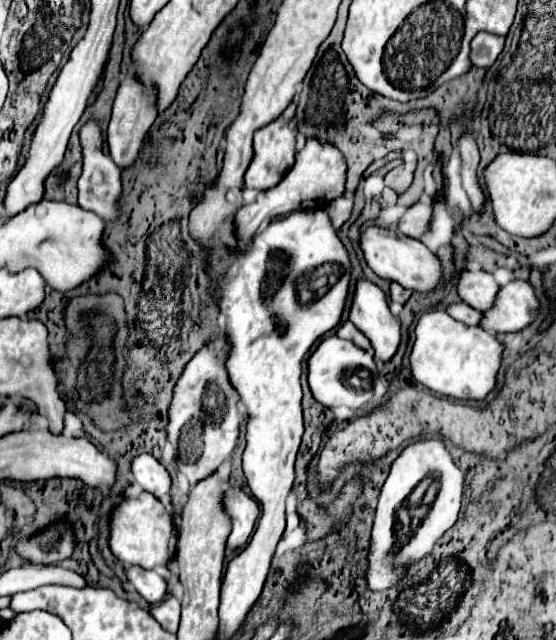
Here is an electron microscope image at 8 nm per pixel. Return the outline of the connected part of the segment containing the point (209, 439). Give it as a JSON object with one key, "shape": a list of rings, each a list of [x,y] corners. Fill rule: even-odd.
{"shape":[[[219,337],[219,343],[203,347],[185,365],[181,377],[173,387],[173,399],[167,409],[165,431],[169,441],[181,441],[175,469],[187,477],[189,485],[197,485],[199,481],[215,473],[223,461],[229,459],[231,451],[237,445],[239,427],[245,421],[245,407],[239,403],[239,397],[229,383],[223,365],[227,357],[227,347],[229,343],[223,337]],[[217,347],[221,347],[221,361],[217,361]]]}

